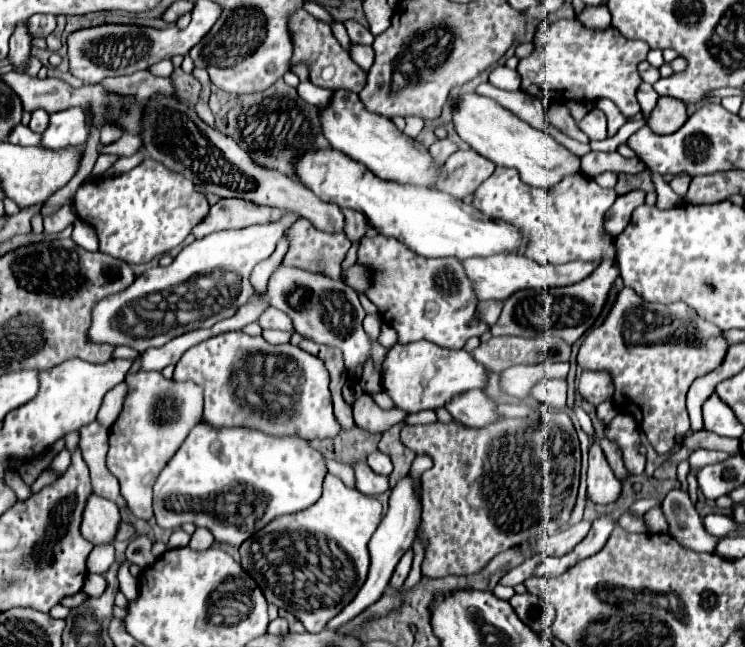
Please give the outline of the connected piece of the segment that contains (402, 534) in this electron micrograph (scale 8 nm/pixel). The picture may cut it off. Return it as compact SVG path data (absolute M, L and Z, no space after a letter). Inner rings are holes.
M408 474L404 478L400 478L396 482L396 486L392 488L390 500L388 500L388 512L382 518L378 530L374 532L374 536L368 542L368 552L370 552L370 570L368 570L368 578L364 582L364 586L360 588L360 594L356 594L356 598L338 614L328 622L330 630L338 630L342 624L350 622L352 618L356 618L358 614L362 614L368 606L372 606L374 602L378 602L378 598L384 594L384 590L388 588L390 576L396 568L396 564L400 562L402 554L406 554L412 548L418 524L420 524L420 514L422 514L422 498L420 498L420 484Z

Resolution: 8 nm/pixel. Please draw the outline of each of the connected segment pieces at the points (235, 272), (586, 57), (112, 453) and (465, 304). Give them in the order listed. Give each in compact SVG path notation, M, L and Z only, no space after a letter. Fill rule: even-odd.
M288 212L280 222L262 224L262 226L248 226L242 230L224 230L214 232L206 238L194 240L192 244L184 246L182 252L174 258L174 262L166 268L150 268L142 272L126 290L118 294L110 294L102 298L92 308L92 322L88 328L88 340L96 344L112 344L112 346L130 346L140 354L152 346L164 346L178 334L186 334L198 328L210 328L218 320L230 318L236 314L240 306L244 306L254 294L250 286L250 272L260 262L266 260L278 240L282 238L284 230L298 218L296 212ZM214 270L224 272L224 290L210 290L200 292L198 298L188 302L186 298L180 300L156 300L156 296L180 286L192 284L202 276L210 276Z
M572 18L572 20L556 20L556 22L542 22L538 26L538 32L534 36L534 52L528 58L522 58L518 64L518 72L522 76L522 88L524 88L524 76L532 74L532 80L536 86L540 86L540 90L554 100L598 100L598 98L608 98L612 100L620 112L628 118L632 118L634 114L640 112L640 104L636 100L636 90L642 82L642 78L638 76L638 64L642 60L646 60L648 54L648 44L640 42L640 40L628 40L624 38L614 26L602 28L602 30L594 30L594 28L586 28L584 24L580 24L580 20Z
M132 372L126 376L128 394L118 420L110 428L108 470L118 478L122 496L136 518L150 520L152 486L160 470L180 448L192 426L202 420L202 390L194 382L166 380L160 372Z
M378 234L374 238L360 240L356 262L364 262L364 266L376 266L376 270L380 270L380 274L376 274L376 286L372 286L372 290L368 290L366 296L378 306L382 320L398 332L400 344L428 340L442 348L462 348L468 338L482 336L484 332L490 330L490 326L486 322L476 318L478 298L476 298L476 292L472 290L472 282L468 282L468 276L464 274L464 266L460 266L458 258L424 258L424 256L408 250L402 242Z

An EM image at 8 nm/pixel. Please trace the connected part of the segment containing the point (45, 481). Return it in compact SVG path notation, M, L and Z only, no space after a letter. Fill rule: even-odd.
M48 469L42 471L42 473L39 475L39 477L31 486L32 494L39 492L44 486L47 486L48 484L52 484L52 482L54 482L54 480L56 480L56 478L59 478L60 476L61 475L58 475L57 473L53 473Z

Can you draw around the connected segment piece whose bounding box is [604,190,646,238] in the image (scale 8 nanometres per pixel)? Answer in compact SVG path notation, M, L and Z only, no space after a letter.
M634 190L634 192L628 192L628 194L616 198L616 202L610 206L608 214L604 216L604 228L608 230L608 234L612 234L612 238L622 234L622 230L630 222L630 214L634 212L634 208L644 204L644 196L646 194L642 190Z

